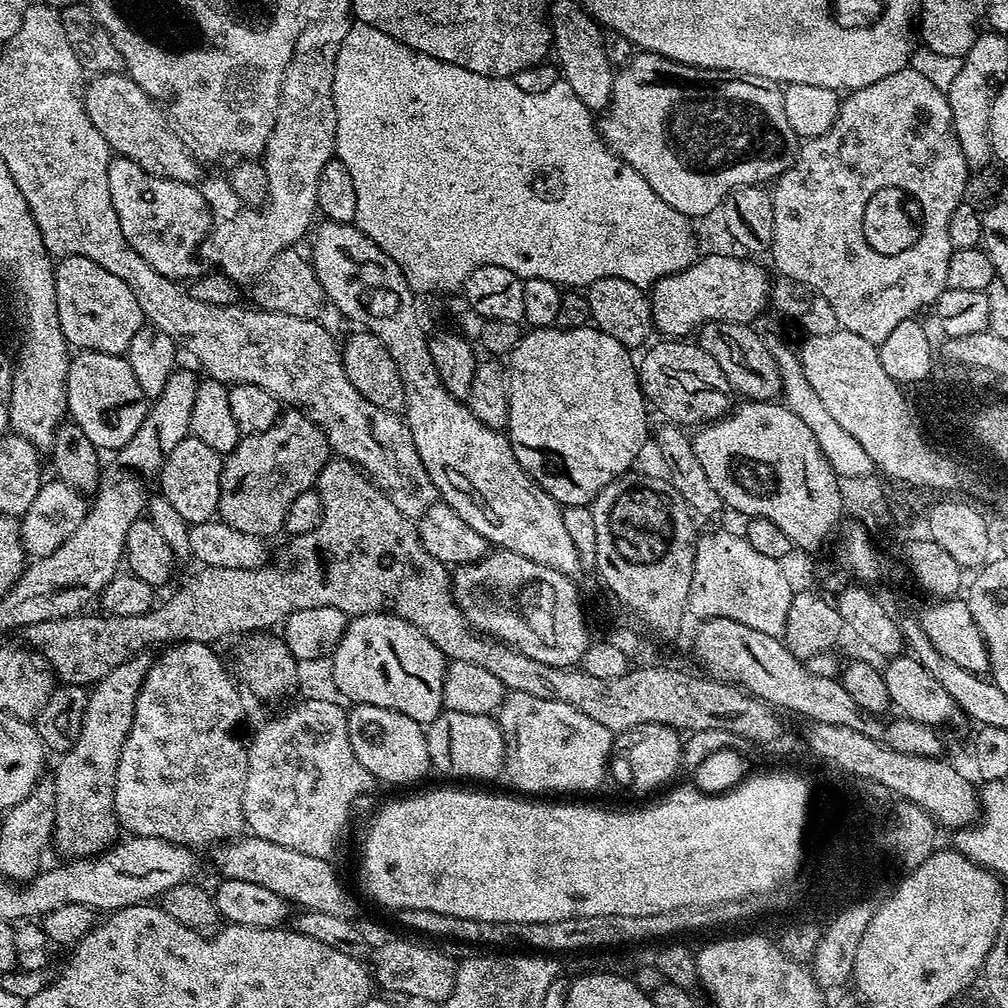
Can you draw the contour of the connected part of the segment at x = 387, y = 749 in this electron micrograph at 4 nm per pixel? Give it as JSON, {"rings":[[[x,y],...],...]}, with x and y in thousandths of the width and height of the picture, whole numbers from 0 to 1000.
{"rings":[[[355,698],[344,703],[345,723],[347,724],[347,740],[351,740],[351,748],[359,760],[374,775],[382,774],[385,778],[409,778],[427,766],[425,757],[425,741],[421,731],[422,723],[411,712],[398,706],[392,706],[379,700]]]}

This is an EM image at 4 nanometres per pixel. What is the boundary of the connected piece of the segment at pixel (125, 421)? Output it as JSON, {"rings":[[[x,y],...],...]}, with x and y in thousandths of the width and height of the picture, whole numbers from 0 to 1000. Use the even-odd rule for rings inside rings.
{"rings":[[[76,348],[67,362],[67,407],[70,420],[75,421],[96,446],[118,446],[137,431],[137,423],[148,412],[149,401],[144,397],[123,353],[100,349]]]}

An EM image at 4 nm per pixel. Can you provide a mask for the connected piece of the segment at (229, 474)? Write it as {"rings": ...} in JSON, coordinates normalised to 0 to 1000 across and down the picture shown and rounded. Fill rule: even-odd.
{"rings":[[[283,408],[268,427],[242,433],[234,445],[225,449],[218,466],[217,515],[232,526],[255,534],[277,529],[292,494],[313,481],[326,455],[321,426],[301,408]]]}

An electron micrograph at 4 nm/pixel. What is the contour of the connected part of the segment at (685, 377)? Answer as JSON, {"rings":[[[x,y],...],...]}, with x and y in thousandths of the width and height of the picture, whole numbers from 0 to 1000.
{"rings":[[[648,340],[642,346],[644,349],[633,357],[635,386],[639,388],[640,398],[650,408],[652,405],[659,412],[656,414],[660,418],[676,423],[701,423],[723,412],[727,404],[728,386],[723,381],[720,371],[716,371],[712,359],[708,359],[708,355],[700,351],[700,347],[696,347],[693,340],[659,340],[663,341]]]}

